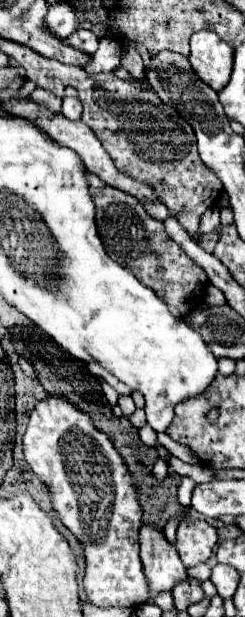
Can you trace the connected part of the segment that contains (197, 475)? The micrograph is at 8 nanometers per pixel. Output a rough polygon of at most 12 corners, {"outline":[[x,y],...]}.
{"outline":[[171,456],[171,468],[196,484],[215,480],[217,472],[201,464],[183,464]]}

